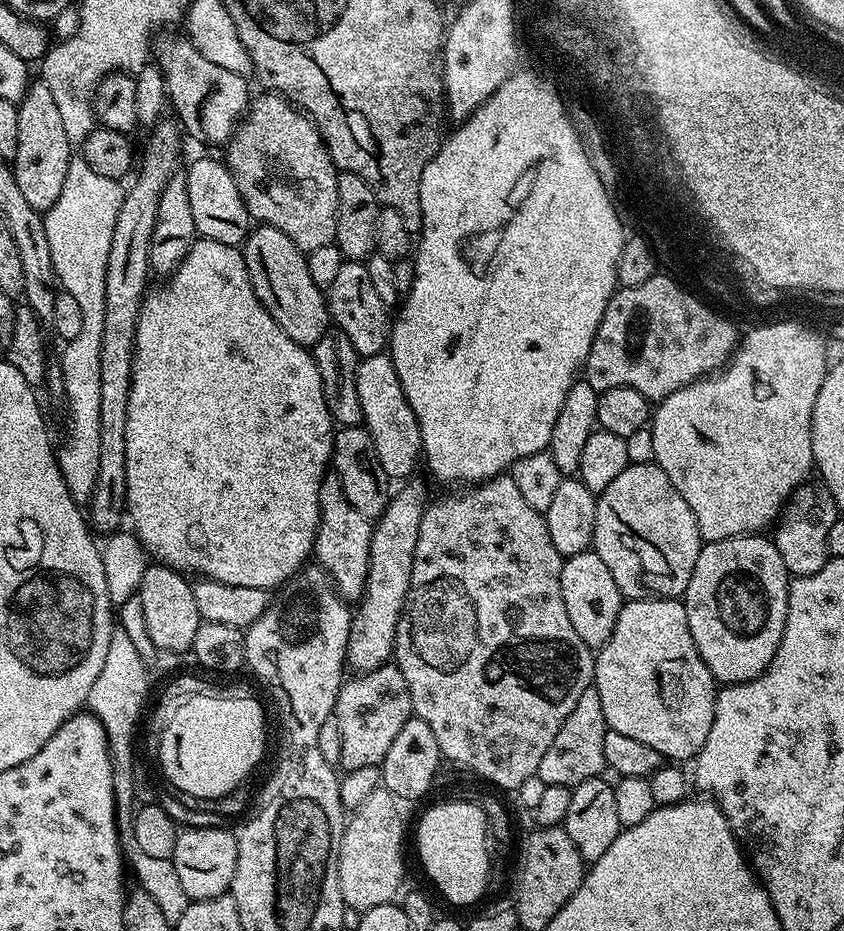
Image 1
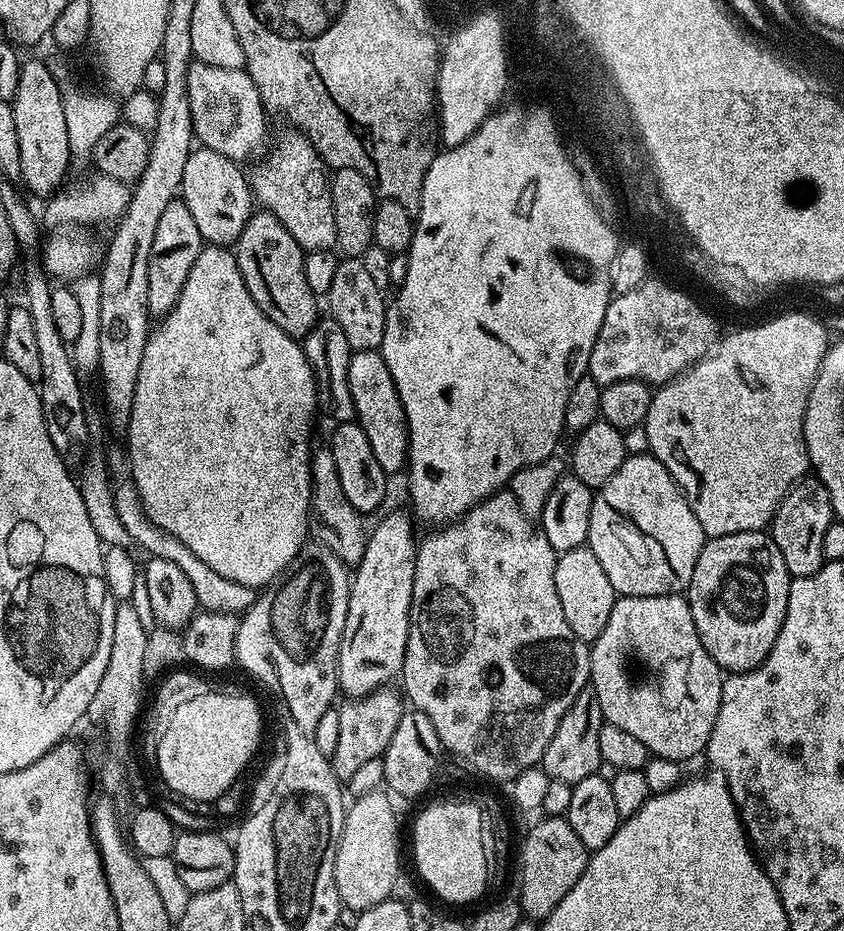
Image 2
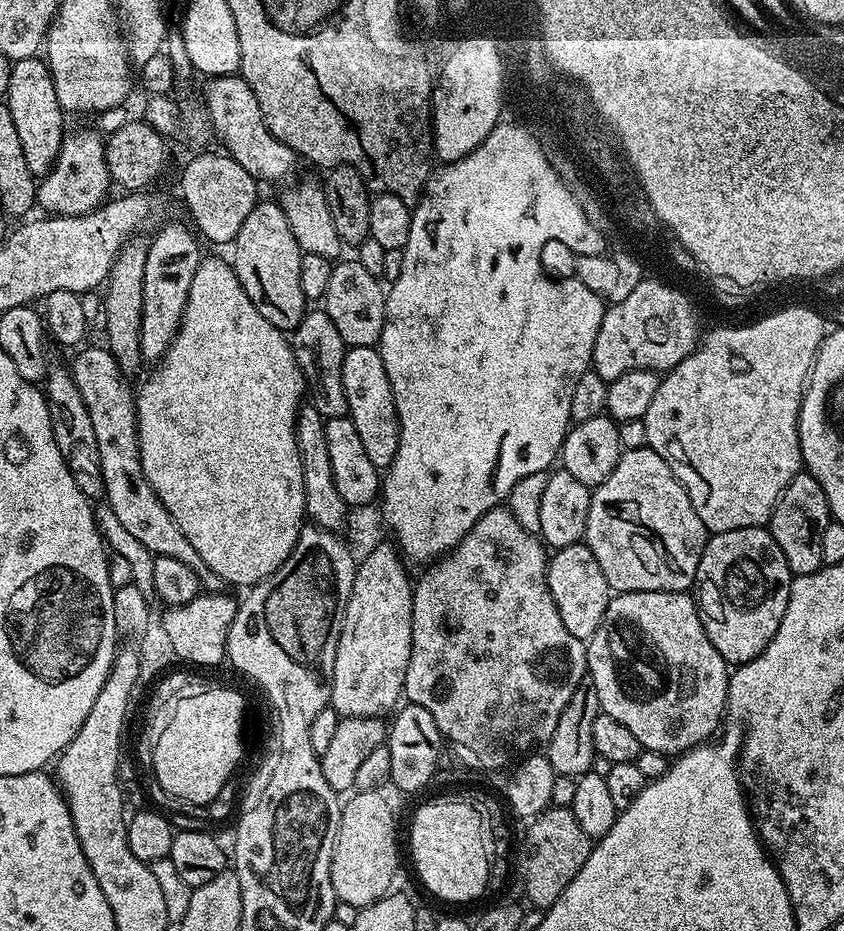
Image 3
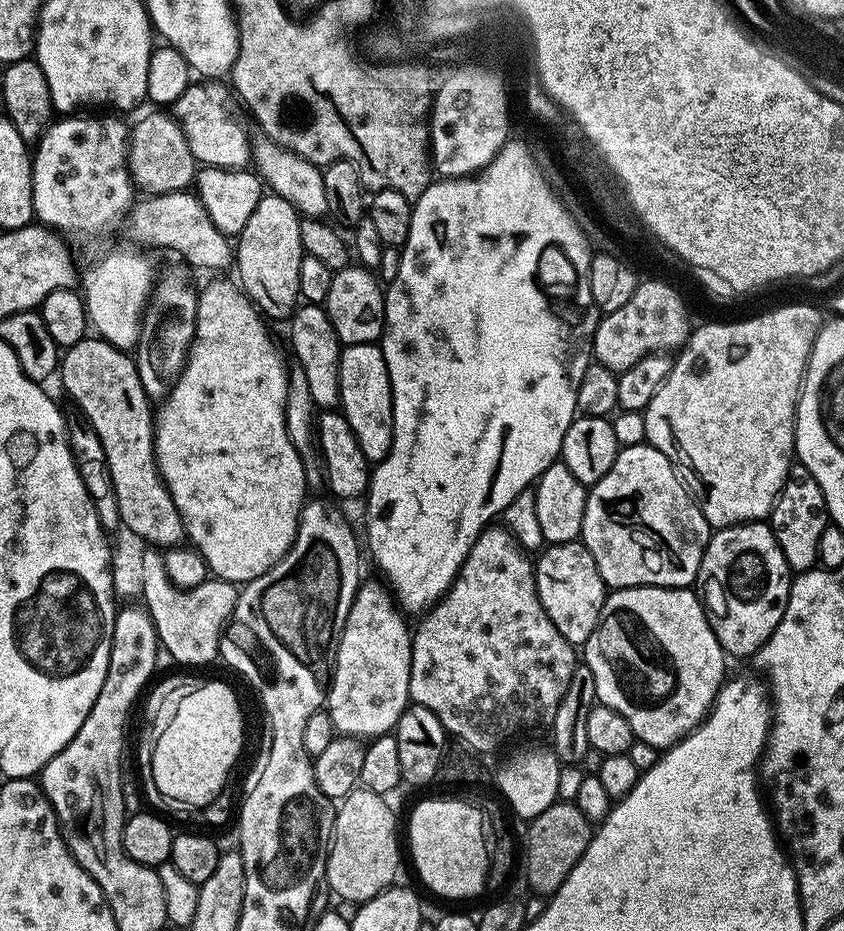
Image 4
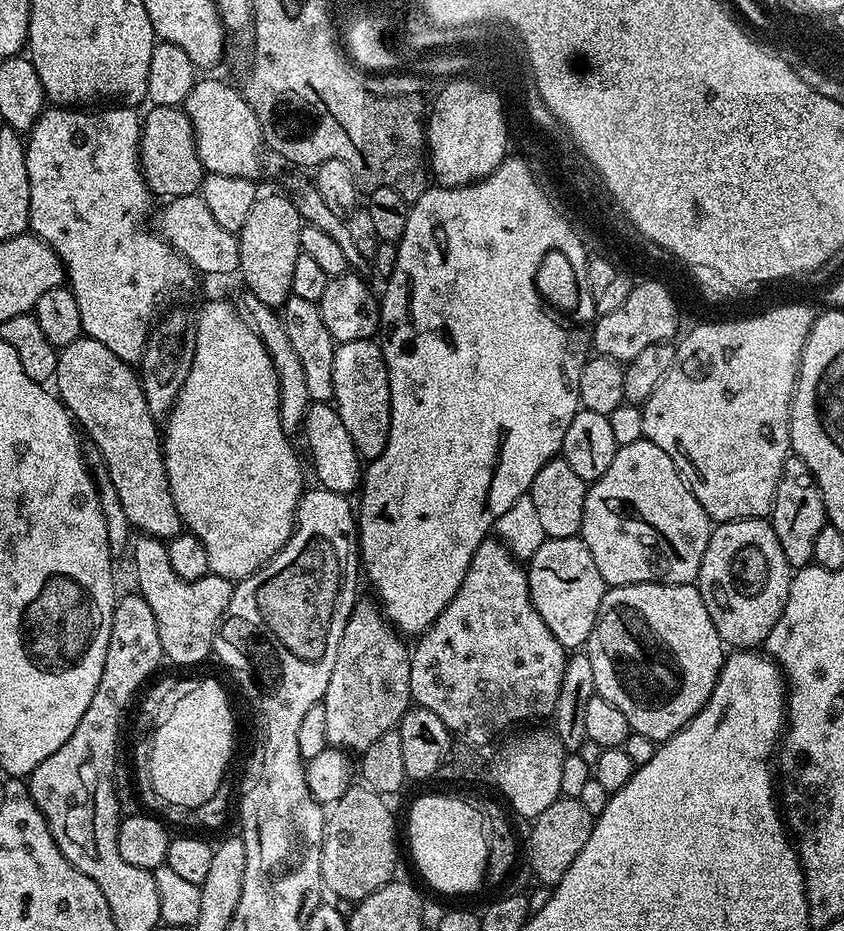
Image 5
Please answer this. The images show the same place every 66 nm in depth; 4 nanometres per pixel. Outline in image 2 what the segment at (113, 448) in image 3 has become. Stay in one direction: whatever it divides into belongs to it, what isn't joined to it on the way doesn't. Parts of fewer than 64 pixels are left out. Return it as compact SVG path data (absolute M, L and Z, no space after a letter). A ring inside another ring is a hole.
M124 474L117 480L115 477L111 490L111 505L117 508L118 519L126 528L127 533L130 534L133 545L136 548L140 547L144 552L148 552L149 557L157 556L158 558L166 558L170 562L178 562L182 574L186 574L186 578L190 578L190 586L194 586L197 605L203 611L236 616L243 614L256 601L257 593L253 588L242 586L242 582L230 582L230 578L222 578L222 574L218 574L218 570L210 570L210 566L206 566L206 562L202 562L198 558L198 554L194 554L181 540L174 538L174 534L162 530L162 526L158 526L146 514L131 475Z

